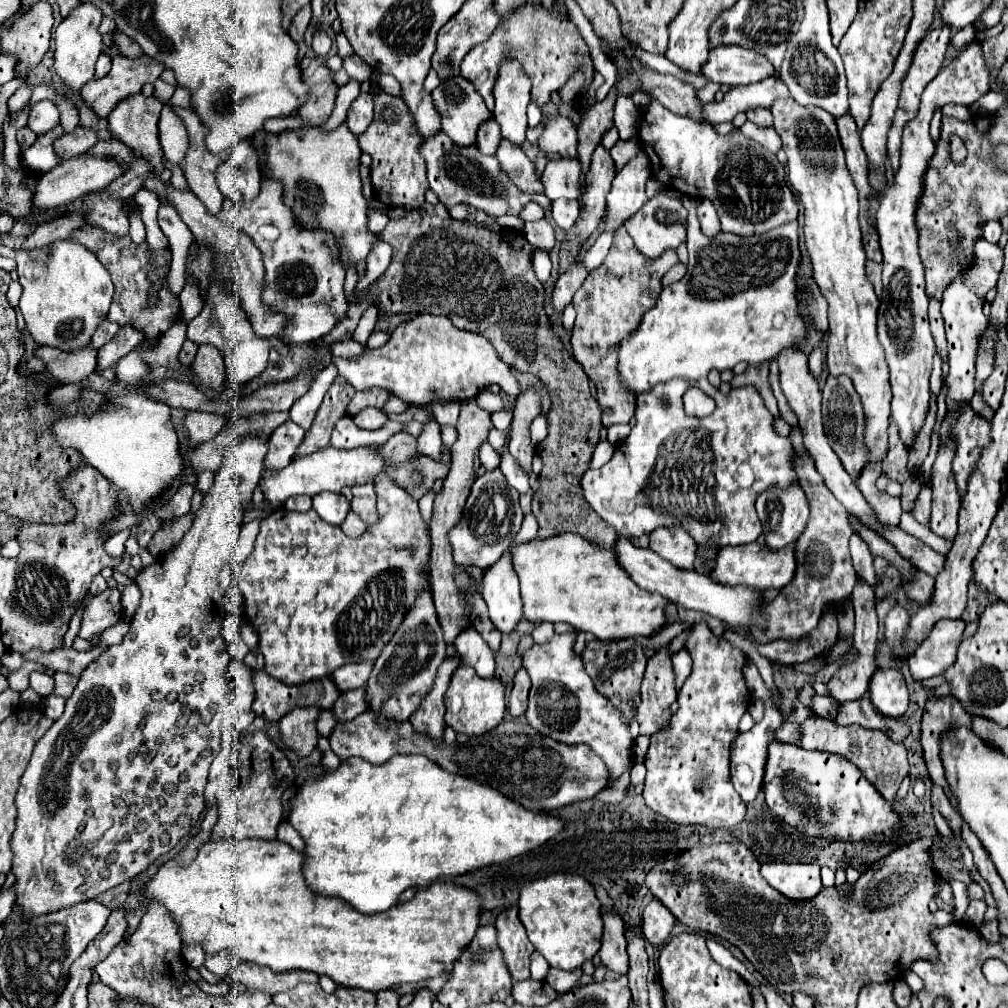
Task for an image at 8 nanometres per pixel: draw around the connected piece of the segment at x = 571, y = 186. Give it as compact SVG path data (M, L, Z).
M552 157L542 173L544 195L554 201L560 197L576 199L580 195L580 163L576 159Z

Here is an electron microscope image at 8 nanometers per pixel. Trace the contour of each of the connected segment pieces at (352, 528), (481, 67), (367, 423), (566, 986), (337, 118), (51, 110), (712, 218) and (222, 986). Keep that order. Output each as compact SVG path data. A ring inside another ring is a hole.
M350 511L350 513L348 513L348 517L344 519L344 523L342 523L340 527L342 527L342 531L344 531L346 535L356 537L356 535L362 535L362 533L364 533L366 523L364 523L364 521L354 513L354 511Z
M528 3L528 7L524 11L520 11L520 15L512 15L514 21L508 23L500 23L496 27L496 31L492 33L492 37L480 45L476 45L462 61L462 73L466 79L470 79L476 89L480 91L480 95L486 101L486 107L492 111L494 107L494 95L492 95L492 85L496 79L496 71L500 65L500 59L504 59L504 55L508 55L508 51L512 51L512 55L518 57L520 63L524 63L526 73L530 73L532 79L532 99L542 107L552 93L556 93L566 79L576 71L576 67L582 63L584 65L584 75L586 75L586 83L582 87L582 93L586 91L586 87L590 85L592 77L594 77L594 67L592 67L592 59L590 59L590 51L580 35L580 31L568 21L560 21L560 11L554 9L540 9L540 11L532 11L532 5Z
M368 407L364 411L360 411L356 417L352 417L354 423L362 429L370 429L370 431L376 431L380 427L384 427L384 423L388 421L388 415L378 411L376 407Z
M550 967L548 971L548 977L546 981L552 983L552 987L558 991L558 993L564 993L564 991L570 991L572 987L578 985L582 977L582 969L574 969L574 971L560 971L560 969L554 969Z
M350 79L344 87L338 89L334 111L332 111L330 119L328 119L328 123L324 123L324 129L332 129L336 123L340 123L340 121L346 119L346 111L350 107L350 101L356 99L358 93L360 93L360 81L356 81L356 79Z
M38 101L30 107L28 127L34 133L46 133L50 129L56 129L58 125L60 125L60 115L52 101Z
M708 201L706 203L706 221L704 221L704 235L706 237L716 237L720 235L722 229L720 229L720 219L718 219L718 213L714 209L714 203Z
M202 981L202 983L198 983L198 987L208 995L230 995L230 991L232 991L232 985L226 981L222 981L218 985L210 985L210 983Z

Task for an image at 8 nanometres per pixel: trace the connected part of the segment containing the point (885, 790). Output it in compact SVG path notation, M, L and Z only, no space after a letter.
M808 717L802 723L802 739L798 745L804 749L818 749L844 755L864 773L864 777L882 793L884 799L888 799L890 803L902 803L896 801L896 797L898 797L898 787L904 775L908 773L906 747L902 743L894 743L884 731L866 729L862 725L838 725L830 717Z

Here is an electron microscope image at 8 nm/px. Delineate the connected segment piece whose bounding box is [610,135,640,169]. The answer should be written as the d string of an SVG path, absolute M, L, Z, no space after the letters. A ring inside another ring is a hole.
M634 135L634 137L626 139L626 141L624 141L624 139L618 139L618 143L610 149L610 155L612 155L616 167L620 169L622 163L626 163L628 159L632 159L638 151L640 151L640 141L638 141L638 137Z

